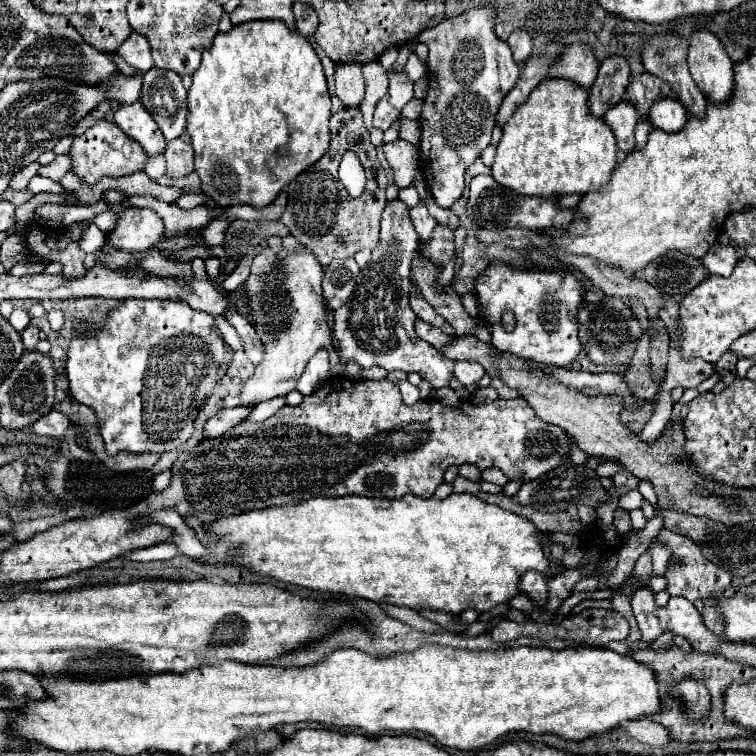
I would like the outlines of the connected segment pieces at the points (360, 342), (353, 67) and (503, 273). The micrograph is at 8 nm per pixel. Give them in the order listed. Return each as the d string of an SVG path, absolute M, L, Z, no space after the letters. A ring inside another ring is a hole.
M399 198L387 202L381 214L381 232L379 244L373 248L369 264L359 272L357 288L351 294L351 300L343 308L333 312L333 336L339 342L339 356L343 362L351 358L359 366L371 368L381 366L387 372L403 370L417 372L421 378L429 380L433 388L447 386L451 380L451 360L443 360L437 348L423 342L415 334L415 312L409 306L411 292L411 256L419 246L419 236L409 220L409 208Z
M339 64L335 74L335 94L345 106L359 106L365 96L365 84L359 64Z
M493 262L475 278L473 292L481 314L493 326L491 344L495 344L497 350L515 352L515 356L523 356L525 360L557 368L569 366L583 352L577 310L585 304L587 290L577 274L567 270L517 270ZM505 310L511 310L517 316L513 332L505 332L501 326Z

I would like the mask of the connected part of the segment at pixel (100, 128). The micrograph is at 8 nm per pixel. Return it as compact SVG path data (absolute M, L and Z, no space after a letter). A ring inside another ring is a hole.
M97 120L95 126L91 126L87 132L75 136L69 156L71 156L71 172L79 176L87 186L95 186L105 176L109 178L129 176L133 172L143 170L147 162L145 150L139 146L139 142L131 140L109 120Z

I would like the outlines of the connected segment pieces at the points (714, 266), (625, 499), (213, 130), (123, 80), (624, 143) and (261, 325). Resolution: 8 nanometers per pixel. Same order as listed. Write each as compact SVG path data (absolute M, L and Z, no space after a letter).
M715 244L709 248L707 256L701 258L703 266L709 270L709 274L719 274L719 276L731 276L735 264L737 264L737 254L731 244Z
M631 490L631 492L627 492L619 498L619 508L627 510L627 512L631 512L635 508L641 508L641 504L643 504L643 496L641 496L639 490Z
M253 20L253 22L243 22L239 26L233 26L229 32L219 32L213 40L213 44L203 50L203 60L199 70L193 74L193 84L189 88L189 116L187 116L187 132L191 136L191 144L195 148L195 172L201 178L201 190L213 198L219 206L237 206L237 204L249 204L249 206L267 206L271 204L277 194L281 192L283 186L287 186L295 176L299 176L305 168L315 164L329 148L331 140L331 128L329 128L329 118L331 118L331 98L327 90L327 80L323 74L323 66L319 56L315 54L311 42L301 36L297 30L285 26L279 20Z
M119 74L119 80L115 80L115 96L111 96L111 102L119 102L119 104L131 104L137 102L141 96L141 76L133 76L127 78L123 74Z
M619 102L605 114L605 122L611 126L617 144L623 152L631 152L635 148L635 124L639 120L639 114L635 112L635 106L631 102Z
M299 246L297 252L275 254L271 248L261 250L251 264L251 274L243 284L247 292L255 330L265 344L265 358L255 374L243 384L241 404L259 404L275 396L287 396L295 390L307 360L321 348L331 348L331 328L327 324L327 308L321 294L323 266Z

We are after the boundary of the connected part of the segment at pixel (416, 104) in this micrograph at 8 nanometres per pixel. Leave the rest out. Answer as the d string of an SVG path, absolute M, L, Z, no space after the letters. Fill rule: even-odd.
M413 98L403 107L401 115L409 119L419 119L422 106L422 100Z

